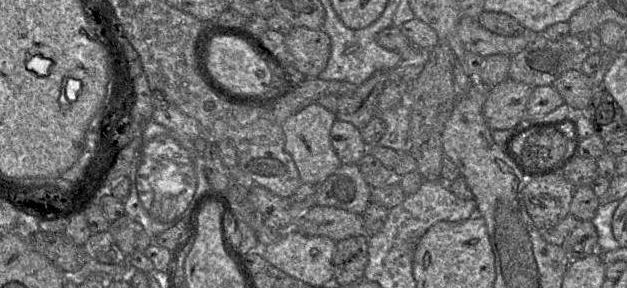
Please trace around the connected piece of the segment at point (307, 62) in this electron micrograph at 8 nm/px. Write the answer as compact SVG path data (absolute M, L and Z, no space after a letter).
M293 27L285 36L285 44L293 57L293 66L307 78L318 78L326 68L331 53L331 39L322 30Z

